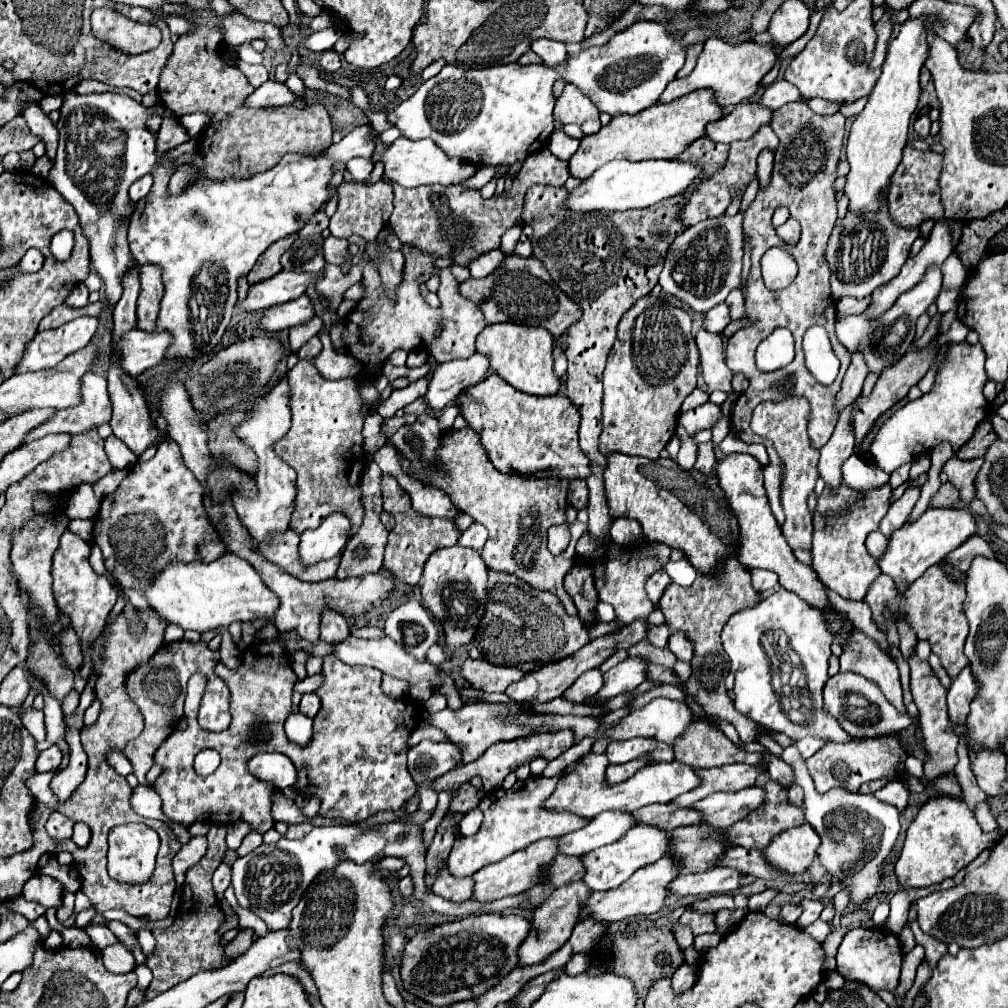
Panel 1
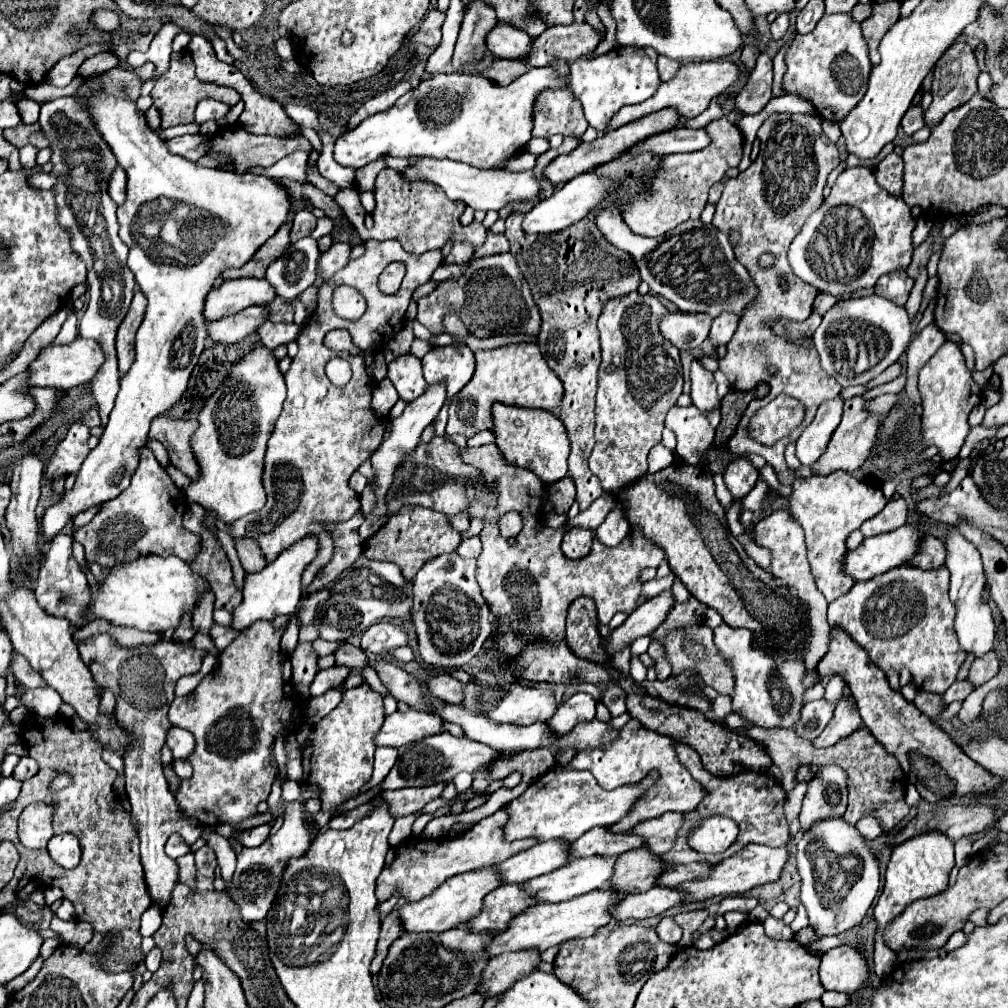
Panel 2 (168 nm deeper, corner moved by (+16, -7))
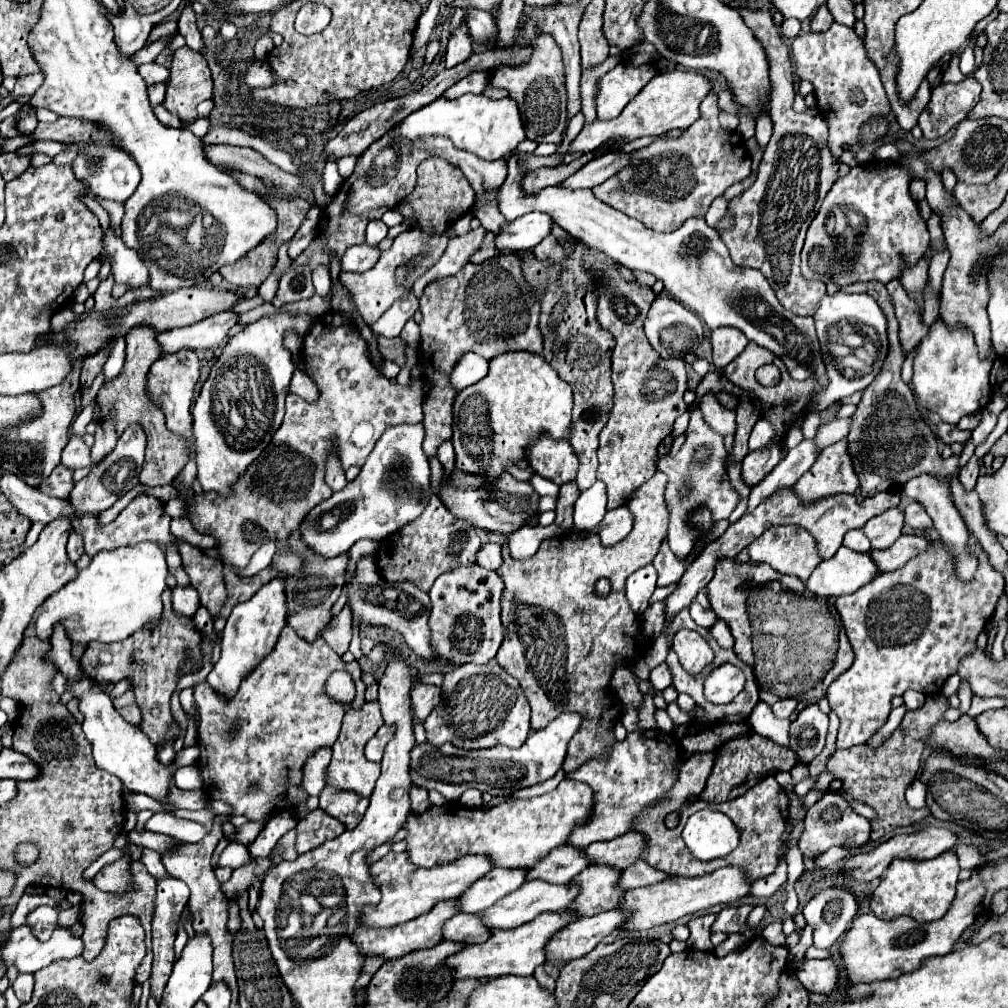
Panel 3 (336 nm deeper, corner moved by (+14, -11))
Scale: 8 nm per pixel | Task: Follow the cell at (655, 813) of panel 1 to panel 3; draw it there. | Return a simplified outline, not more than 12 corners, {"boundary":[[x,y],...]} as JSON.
{"boundary":[[560,846],[526,880],[566,884],[588,866],[580,848]]}

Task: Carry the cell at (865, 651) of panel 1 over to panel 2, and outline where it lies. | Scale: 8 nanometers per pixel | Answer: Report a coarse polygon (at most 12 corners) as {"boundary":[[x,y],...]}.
{"boundary":[[832,676],[824,698],[836,702],[842,697],[844,680]]}

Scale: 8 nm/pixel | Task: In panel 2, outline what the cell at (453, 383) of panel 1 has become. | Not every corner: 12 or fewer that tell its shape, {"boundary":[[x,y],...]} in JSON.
{"boundary":[[444,382],[426,386],[422,396],[390,422],[390,438],[372,454],[378,504],[386,496],[400,460],[416,448],[422,430],[446,402]]}

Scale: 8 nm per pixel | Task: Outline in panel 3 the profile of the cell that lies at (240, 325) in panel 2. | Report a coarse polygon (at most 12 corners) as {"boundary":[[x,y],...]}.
{"boundary":[[218,312],[192,326],[158,332],[168,354],[220,346],[238,322]]}

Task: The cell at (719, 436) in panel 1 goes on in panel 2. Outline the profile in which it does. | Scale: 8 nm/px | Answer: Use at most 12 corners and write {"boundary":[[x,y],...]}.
{"boundary":[[714,474],[715,493],[722,506],[732,502],[722,474]]}

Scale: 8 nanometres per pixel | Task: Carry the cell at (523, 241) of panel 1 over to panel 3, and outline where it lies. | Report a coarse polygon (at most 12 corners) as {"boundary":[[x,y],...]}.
{"boundary":[[486,232],[480,248],[472,254],[470,262],[480,264],[494,252],[494,234]]}

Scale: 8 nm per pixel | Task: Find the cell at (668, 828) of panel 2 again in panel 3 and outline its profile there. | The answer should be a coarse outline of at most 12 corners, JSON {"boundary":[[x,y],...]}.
{"boundary":[[638,832],[590,844],[592,864],[622,870],[640,860],[646,842]]}

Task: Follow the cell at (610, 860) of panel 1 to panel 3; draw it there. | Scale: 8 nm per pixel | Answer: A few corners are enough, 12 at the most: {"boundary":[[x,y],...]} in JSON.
{"boundary":[[522,884],[478,916],[508,930],[566,908],[574,884]]}

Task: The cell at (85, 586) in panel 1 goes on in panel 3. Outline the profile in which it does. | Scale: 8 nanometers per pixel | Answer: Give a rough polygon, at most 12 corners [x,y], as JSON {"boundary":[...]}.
{"boundary":[[78,532],[68,534],[68,556],[76,562],[84,552],[84,540]]}

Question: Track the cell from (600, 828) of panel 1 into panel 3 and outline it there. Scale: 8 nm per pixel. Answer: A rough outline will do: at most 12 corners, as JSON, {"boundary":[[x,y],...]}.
{"boundary":[[492,868],[458,896],[476,914],[526,882],[526,870]]}

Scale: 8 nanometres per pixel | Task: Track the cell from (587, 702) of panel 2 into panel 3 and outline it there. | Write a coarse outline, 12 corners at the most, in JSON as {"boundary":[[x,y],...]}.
{"boundary":[[560,714],[520,748],[412,750],[412,782],[456,802],[552,778],[580,728]]}

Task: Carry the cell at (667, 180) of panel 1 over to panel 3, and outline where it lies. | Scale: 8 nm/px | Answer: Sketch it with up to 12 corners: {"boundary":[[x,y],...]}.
{"boundary":[[542,212],[504,222],[496,234],[500,254],[532,250],[550,234]]}

